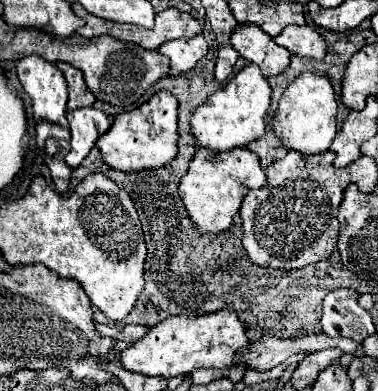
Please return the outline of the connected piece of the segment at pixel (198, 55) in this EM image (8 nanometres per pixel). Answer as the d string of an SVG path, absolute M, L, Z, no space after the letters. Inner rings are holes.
M195 34L191 38L177 38L163 42L159 52L169 56L171 66L179 72L189 72L207 52L207 40L203 34Z

